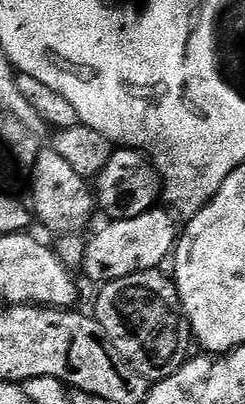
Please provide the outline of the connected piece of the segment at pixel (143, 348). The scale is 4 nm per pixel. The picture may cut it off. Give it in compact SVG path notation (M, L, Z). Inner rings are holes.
M162 269L141 271L132 273L132 277L107 283L99 290L102 292L92 308L92 314L98 320L100 329L104 329L112 349L116 349L116 353L120 353L124 362L132 365L132 369L136 369L136 373L140 373L148 381L172 377L172 373L179 371L192 355L192 332L178 296L178 284L164 272Z

